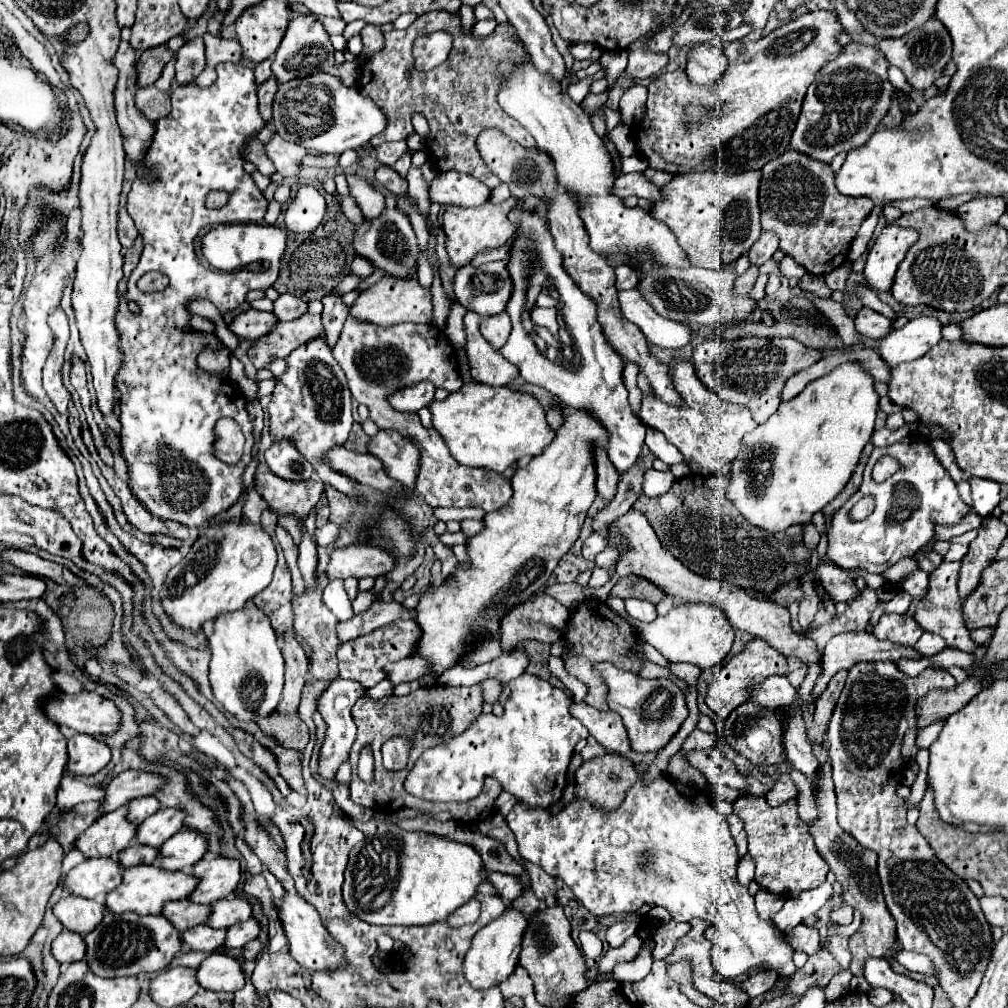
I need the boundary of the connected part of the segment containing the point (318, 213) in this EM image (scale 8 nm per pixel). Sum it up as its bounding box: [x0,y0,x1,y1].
[285,184,324,234]

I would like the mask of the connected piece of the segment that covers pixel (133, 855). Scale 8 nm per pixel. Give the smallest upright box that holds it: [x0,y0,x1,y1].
[117,842,157,868]

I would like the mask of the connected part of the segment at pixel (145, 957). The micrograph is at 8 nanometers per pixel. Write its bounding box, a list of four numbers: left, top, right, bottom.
[85,910,181,978]

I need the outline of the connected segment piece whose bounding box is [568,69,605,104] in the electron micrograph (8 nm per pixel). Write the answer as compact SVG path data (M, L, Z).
M601 69L594 76L590 76L576 83L572 83L576 85L569 86L568 88L569 96L571 96L571 99L574 102L577 102L578 104L580 104L585 98L585 96L590 92L590 85L592 84L592 82L597 79L601 79L604 76L605 76L605 72L603 69Z

